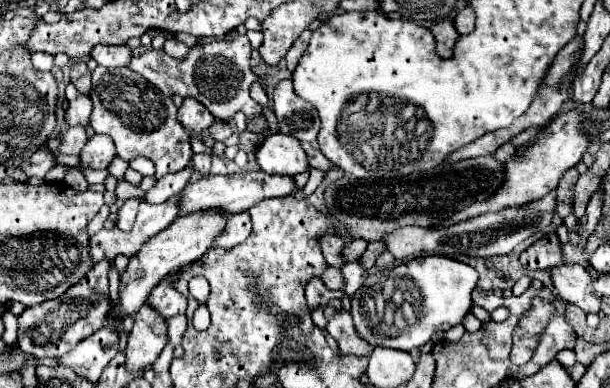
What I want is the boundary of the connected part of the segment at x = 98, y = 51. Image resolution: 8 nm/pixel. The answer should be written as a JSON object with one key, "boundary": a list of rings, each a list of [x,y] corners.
{"boundary":[[[95,46],[91,52],[91,58],[97,60],[97,64],[105,68],[117,68],[117,66],[127,66],[133,58],[133,50],[129,46]]]}

